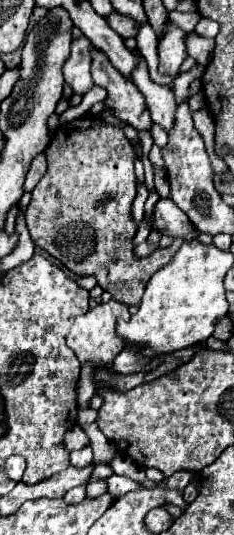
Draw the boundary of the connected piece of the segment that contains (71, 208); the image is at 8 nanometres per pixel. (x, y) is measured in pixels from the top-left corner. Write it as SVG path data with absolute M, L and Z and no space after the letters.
M85 114L73 122L59 124L51 134L51 142L45 148L45 156L49 166L47 174L31 192L31 204L27 210L27 228L35 246L49 252L77 276L95 276L97 284L107 290L115 300L127 306L139 304L149 278L157 270L161 270L161 266L171 262L173 254L177 254L183 242L175 240L171 248L159 248L145 258L135 256L133 238L137 224L131 216L131 206L137 194L137 180L133 168L135 150L123 132L123 126L107 124L95 114Z

